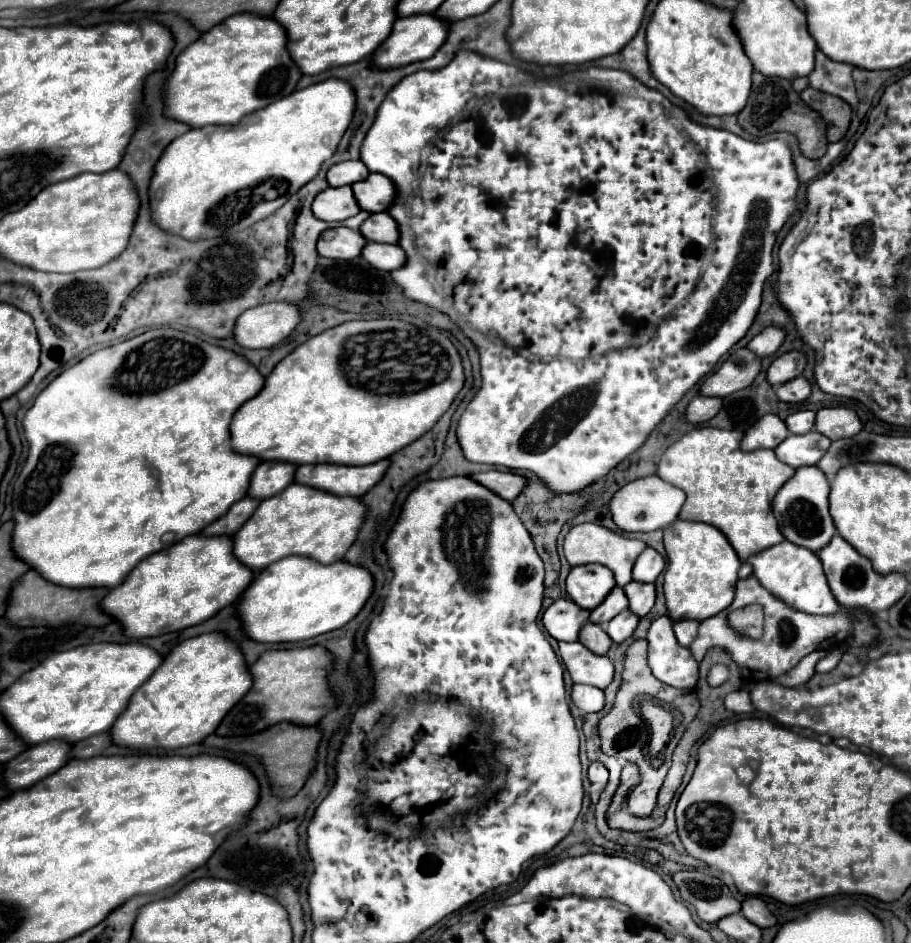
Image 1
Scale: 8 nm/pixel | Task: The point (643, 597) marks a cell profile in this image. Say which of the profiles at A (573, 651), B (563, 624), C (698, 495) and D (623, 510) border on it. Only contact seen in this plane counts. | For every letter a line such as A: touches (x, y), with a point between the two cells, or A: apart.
A: apart
B: apart
C: apart
D: apart

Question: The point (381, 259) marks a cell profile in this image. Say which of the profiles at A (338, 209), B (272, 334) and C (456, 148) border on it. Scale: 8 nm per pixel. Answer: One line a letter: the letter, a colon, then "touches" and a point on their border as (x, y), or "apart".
A: apart
B: apart
C: touches (403, 265)

